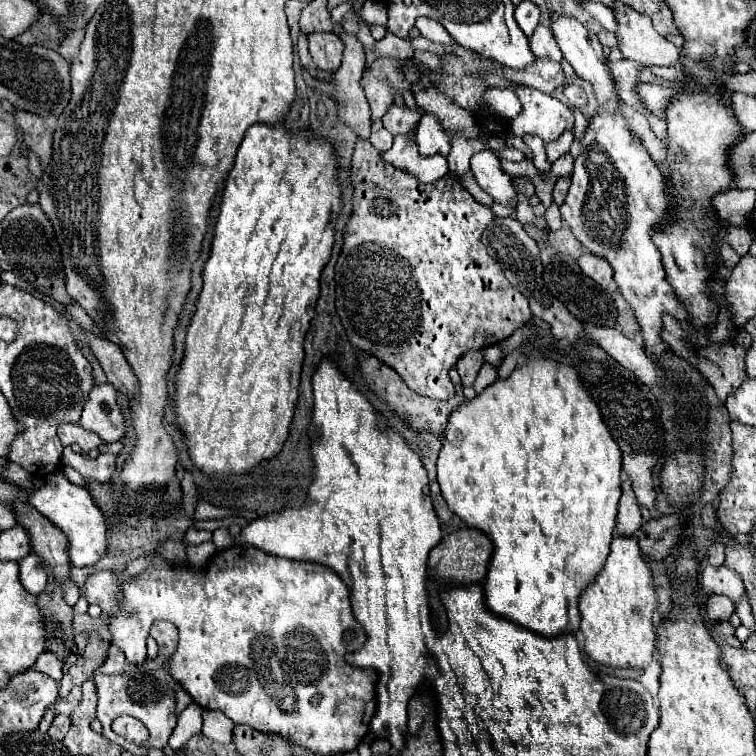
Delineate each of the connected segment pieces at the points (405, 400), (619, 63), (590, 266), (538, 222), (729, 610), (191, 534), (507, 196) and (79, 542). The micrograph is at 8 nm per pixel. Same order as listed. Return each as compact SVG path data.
M357 350L357 354L359 354L359 370L361 370L361 374L363 374L363 380L365 380L367 388L369 388L371 392L379 394L381 400L385 400L385 402L389 404L389 408L391 408L403 422L407 422L407 424L413 428L413 432L429 432L429 434L441 436L443 430L445 430L447 418L451 416L451 412L457 410L457 408L465 402L463 384L461 384L461 378L459 378L455 366L451 368L449 376L451 376L453 384L457 386L457 394L455 394L451 400L441 402L441 400L433 400L433 398L425 398L425 396L415 394L415 392L399 378L399 374L397 374L393 368L389 368L387 364L383 364L381 360L377 360L373 354L367 354L367 352L363 352L363 350Z
M621 58L614 62L609 62L609 68L613 72L613 78L617 82L617 88L619 88L619 96L621 100L627 104L627 106L633 106L639 114L647 116L647 108L639 102L637 94L635 94L635 84L639 84L639 72L641 72L641 64L635 62L635 60L627 60L627 58Z
M585 252L581 254L581 260L577 260L581 270L593 278L597 284L601 284L603 288L609 288L611 282L613 282L613 270L609 266L609 262L605 262L605 258L599 258L591 252Z
M519 194L519 206L517 206L517 212L515 212L515 218L523 224L523 226L535 226L535 228L541 228L545 232L545 218L537 218L533 214L533 206L529 204L529 198L525 198L523 194Z
M710 595L707 598L707 618L709 620L729 620L729 616L735 612L733 602L725 595Z
M193 526L185 534L185 542L189 542L189 544L203 544L203 542L209 542L209 540L211 540L209 530L197 530Z
M477 152L477 154L473 154L471 170L473 170L475 180L479 182L479 186L487 194L491 194L495 202L515 210L517 202L513 198L517 198L517 190L511 182L511 176L503 172L501 162L499 162L495 152Z
M53 472L47 476L45 484L39 486L29 496L29 504L35 506L45 518L59 526L69 538L69 556L73 566L93 566L101 556L107 554L107 536L105 536L105 516L95 506L91 494L83 486L71 484L63 472Z

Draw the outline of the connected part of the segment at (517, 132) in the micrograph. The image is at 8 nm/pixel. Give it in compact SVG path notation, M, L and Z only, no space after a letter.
M519 86L515 92L523 104L523 110L515 120L511 120L513 136L523 136L525 132L535 134L545 142L553 142L565 130L573 128L575 118L567 104L529 86Z

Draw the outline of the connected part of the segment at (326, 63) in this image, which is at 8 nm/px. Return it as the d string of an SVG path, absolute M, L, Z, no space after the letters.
M313 32L309 34L309 52L319 70L335 72L341 64L343 42L333 32Z

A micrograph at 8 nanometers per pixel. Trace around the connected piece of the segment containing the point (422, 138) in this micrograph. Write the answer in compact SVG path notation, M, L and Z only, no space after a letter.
M433 114L421 116L421 122L417 126L417 148L419 148L421 156L441 154L441 156L447 157L451 150L449 134L445 134L445 130L441 130L441 126L437 126L437 118L433 118Z

